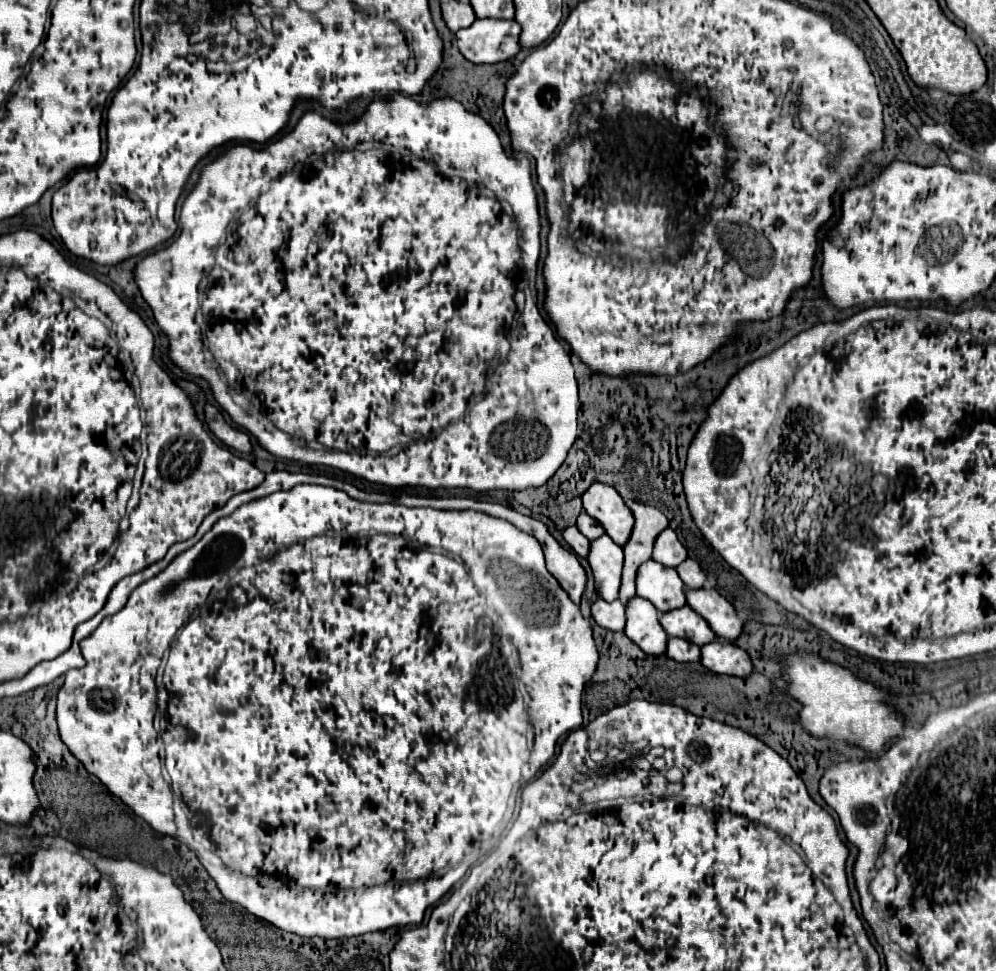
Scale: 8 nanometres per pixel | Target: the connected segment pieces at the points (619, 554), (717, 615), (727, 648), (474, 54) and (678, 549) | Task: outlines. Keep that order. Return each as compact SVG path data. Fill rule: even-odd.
M604 534L602 538L590 542L590 552L586 560L592 568L598 596L608 602L616 600L622 578L622 562L624 562L622 548L616 546L616 542L612 542L612 538Z
M714 588L686 590L686 604L698 612L716 636L734 640L742 632L742 620L736 616L732 604L720 596Z
M714 640L710 644L704 644L700 650L700 662L718 674L730 674L730 676L740 676L746 678L752 672L752 662L750 656L728 642Z
M490 18L474 20L472 26L456 32L456 40L462 56L474 64L496 64L516 56L520 50L518 38L520 38L520 26L514 20L490 20Z
M672 528L664 530L664 534L658 534L656 538L656 546L652 550L652 560L664 564L664 566L672 566L676 568L680 562L684 562L688 558L686 548L680 544L678 536L674 534Z

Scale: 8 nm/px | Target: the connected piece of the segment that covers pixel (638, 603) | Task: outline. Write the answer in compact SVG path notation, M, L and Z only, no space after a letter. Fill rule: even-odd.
M636 596L632 602L626 604L626 626L624 634L638 644L646 654L664 654L666 652L666 640L660 622L658 622L658 610L644 598Z

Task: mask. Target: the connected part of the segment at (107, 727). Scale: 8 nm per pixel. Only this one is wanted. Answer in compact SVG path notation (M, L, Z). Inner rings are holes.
M300 484L300 486L294 486L292 490L276 492L268 498L254 500L250 504L240 506L230 516L218 520L212 526L212 530L206 532L204 538L200 542L196 542L188 552L178 554L168 564L166 570L162 570L158 576L154 576L148 582L144 582L142 586L138 586L130 594L126 606L120 612L116 612L114 616L108 616L86 640L82 640L80 646L82 646L82 656L86 660L86 666L80 668L80 670L70 670L66 674L64 686L58 692L58 728L60 728L62 742L68 746L68 750L84 764L84 768L90 774L100 778L100 782L106 784L108 790L114 796L118 796L140 818L144 818L156 832L176 836L180 842L188 844L196 852L198 860L208 870L208 874L214 878L214 882L218 884L218 888L220 888L220 892L224 894L226 900L244 906L250 914L254 914L262 920L268 920L270 924L274 924L274 926L278 926L286 932L306 936L306 938L314 938L314 936L318 936L318 938L350 938L350 936L360 936L360 934L366 934L366 932L386 930L386 928L392 928L392 926L420 924L422 918L424 918L426 908L436 904L466 874L466 870L478 858L490 853L497 846L500 839L503 838L503 835L507 834L503 833L505 832L503 830L508 831L512 827L520 811L522 800L521 795L517 794L521 794L525 785L535 778L540 768L546 762L550 762L550 758L554 756L554 748L556 748L558 738L572 732L574 728L582 726L582 692L584 692L586 682L592 680L592 674L594 674L596 664L598 664L598 650L596 650L596 644L594 644L594 638L592 638L592 626L590 626L588 620L584 620L580 616L580 608L568 598L568 594L562 590L558 580L546 570L542 546L538 544L538 540L534 536L514 528L506 520L492 518L488 514L474 512L474 510L446 512L446 510L434 510L434 508L406 508L406 506L398 506L398 504L372 504L372 502L354 500L348 494L344 494L340 490L334 490L334 488L310 486L310 484ZM182 622L188 624L188 630L192 630L192 642L194 642L190 646L192 678L166 678L164 684L166 684L166 690L168 690L168 698L184 698L184 700L182 700L182 706L176 704L174 710L168 710L166 730L162 734L158 734L156 728L154 728L154 716L156 716L156 708L158 708L156 706L156 684L158 686L162 685L163 673L157 673L156 675L156 672L158 672L160 660L162 660L161 669L165 667L169 656L169 649L166 650L166 648L170 646L176 632L184 626ZM428 754L434 754L436 762L428 764ZM162 766L166 766L166 770L168 770L170 784L162 776Z

